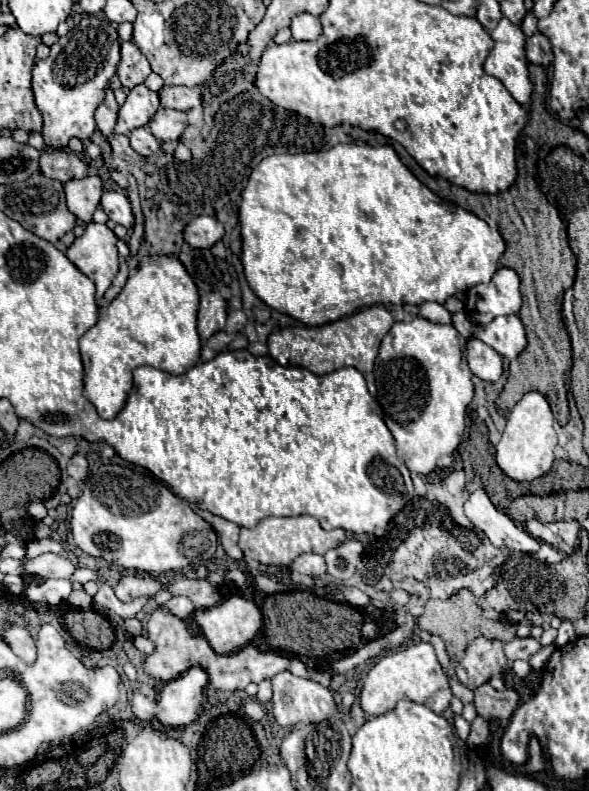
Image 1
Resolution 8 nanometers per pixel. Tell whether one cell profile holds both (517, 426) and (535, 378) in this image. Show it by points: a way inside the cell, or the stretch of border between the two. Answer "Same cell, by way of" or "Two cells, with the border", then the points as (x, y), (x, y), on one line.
Two cells, with the border (506, 416), (511, 413), (524, 394), (536, 391), (546, 397), (557, 426)

